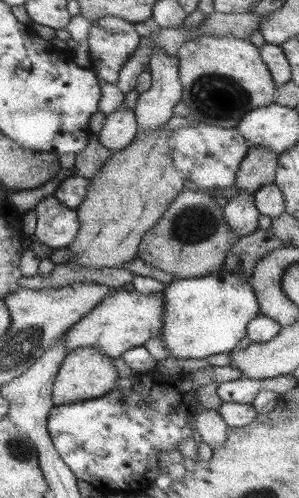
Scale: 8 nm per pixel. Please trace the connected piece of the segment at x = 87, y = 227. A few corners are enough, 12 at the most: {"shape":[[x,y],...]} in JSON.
{"shape":[[174,129],[112,152],[76,209],[66,264],[138,257],[185,177]]}

